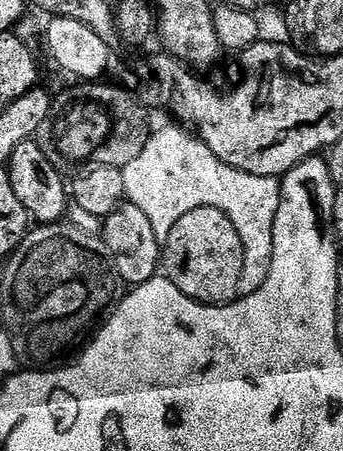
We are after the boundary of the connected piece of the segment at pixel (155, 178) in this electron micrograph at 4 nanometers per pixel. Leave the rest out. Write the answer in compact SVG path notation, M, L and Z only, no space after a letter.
M165 127L162 131L152 132L139 157L124 167L124 198L147 213L151 227L162 241L169 236L171 229L175 229L175 221L191 213L193 207L214 207L222 211L235 225L243 245L245 260L241 291L248 293L259 289L273 260L273 234L275 215L279 213L281 200L281 179L235 169L215 157L215 153L211 153L211 149L207 149L207 145L196 134L177 127Z

